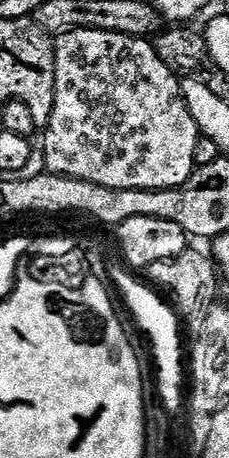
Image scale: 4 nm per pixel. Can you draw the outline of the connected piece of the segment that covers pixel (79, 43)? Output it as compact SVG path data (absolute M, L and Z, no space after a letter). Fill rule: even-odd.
M80 28L74 32L66 32L56 41L57 45L57 82L53 113L49 116L49 133L45 136L45 154L47 156L48 171L58 176L70 176L76 180L87 180L92 184L107 186L111 190L159 190L160 188L182 188L188 184L198 167L197 147L203 144L201 127L195 122L191 110L185 101L183 80L174 69L157 53L156 47L148 39L95 30L94 28Z

